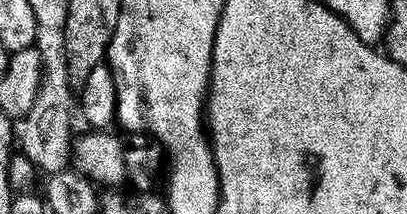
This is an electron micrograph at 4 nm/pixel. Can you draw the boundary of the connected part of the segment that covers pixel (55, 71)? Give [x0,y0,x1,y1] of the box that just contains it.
[18,58,74,173]

